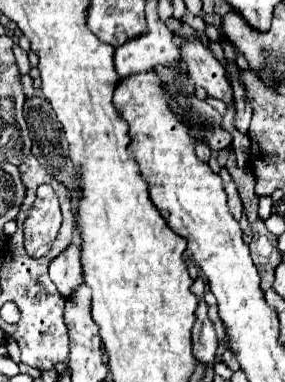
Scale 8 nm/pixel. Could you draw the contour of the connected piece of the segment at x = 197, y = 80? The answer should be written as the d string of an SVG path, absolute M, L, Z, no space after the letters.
M182 24L178 34L186 38L186 42L180 50L182 50L182 60L188 66L190 80L196 86L202 86L208 92L208 96L222 100L230 108L234 104L234 96L232 96L232 86L228 84L224 66L198 40L194 28L190 28L188 24Z

